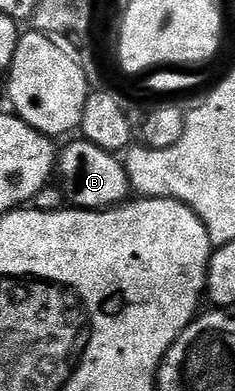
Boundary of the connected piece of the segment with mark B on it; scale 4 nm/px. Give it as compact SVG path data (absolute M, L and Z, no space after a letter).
M76 139L64 149L62 146L57 157L57 181L68 202L76 209L114 209L133 193L126 164L116 154L82 139Z

